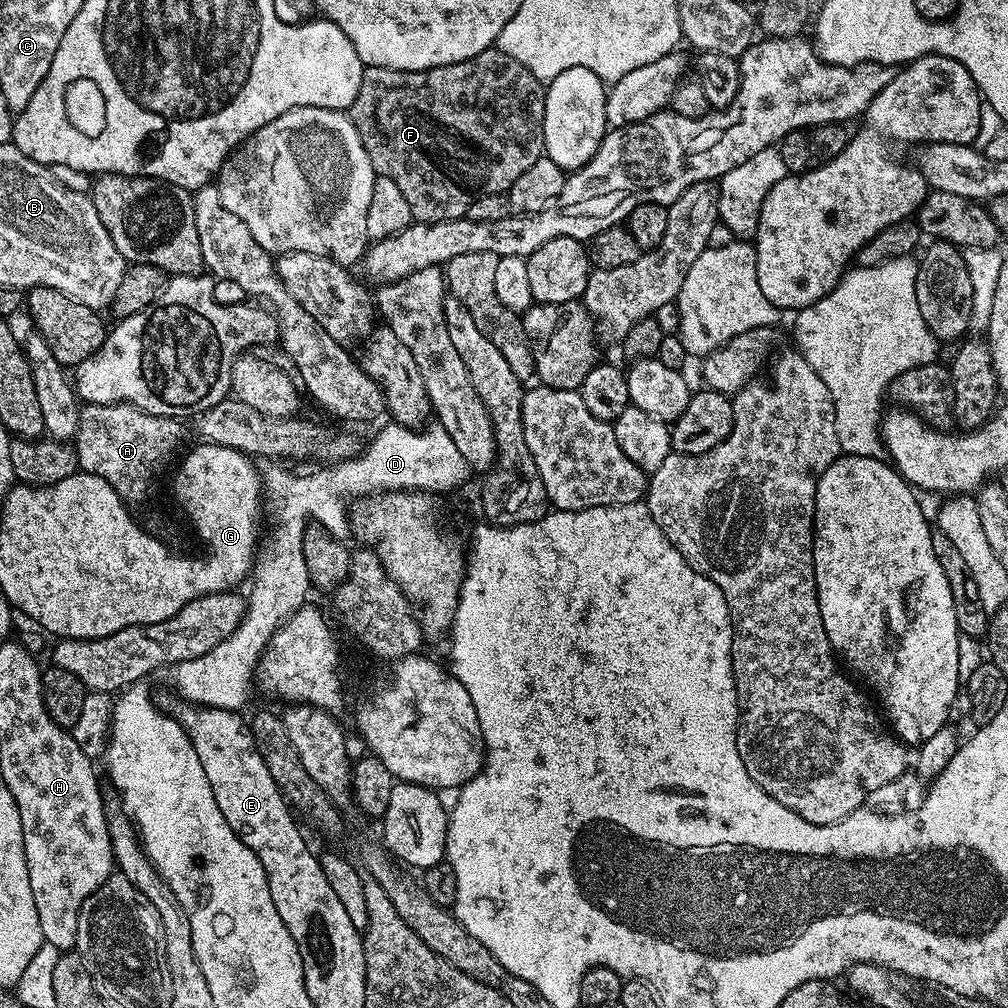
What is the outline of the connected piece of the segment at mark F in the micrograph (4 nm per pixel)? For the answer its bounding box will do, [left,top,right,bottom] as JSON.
[350,46,545,224]

